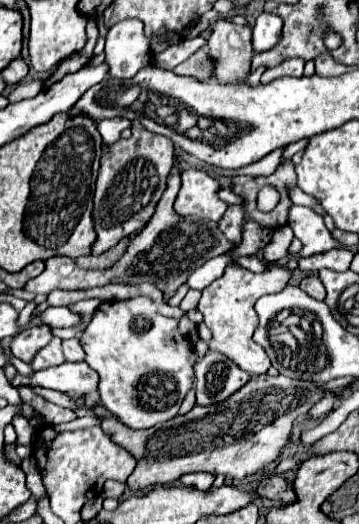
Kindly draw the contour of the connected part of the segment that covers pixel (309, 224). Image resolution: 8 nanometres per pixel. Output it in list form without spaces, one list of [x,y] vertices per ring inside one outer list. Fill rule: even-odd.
[[[291,206],[289,216],[291,216],[289,218],[289,226],[293,228],[295,238],[299,238],[303,242],[303,250],[299,253],[289,255],[287,258],[281,260],[281,262],[276,262],[276,265],[285,266],[290,259],[296,259],[299,256],[309,256],[309,254],[319,254],[319,252],[343,246],[327,230],[327,226],[323,222],[323,216],[319,216],[311,208]]]

